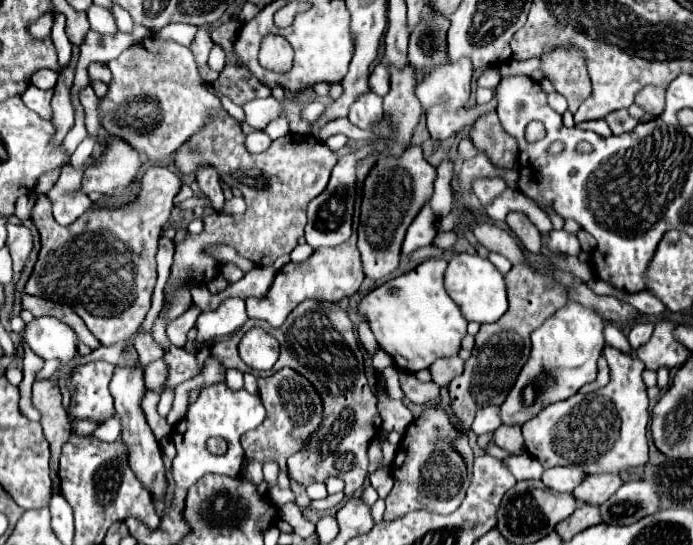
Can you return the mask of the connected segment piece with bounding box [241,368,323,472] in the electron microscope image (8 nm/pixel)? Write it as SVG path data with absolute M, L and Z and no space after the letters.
M283 368L273 376L259 378L259 398L267 410L267 418L251 432L241 436L245 448L245 458L265 462L277 462L281 472L287 472L287 458L293 452L299 452L305 440L319 428L323 416L323 404L319 392L291 368Z

